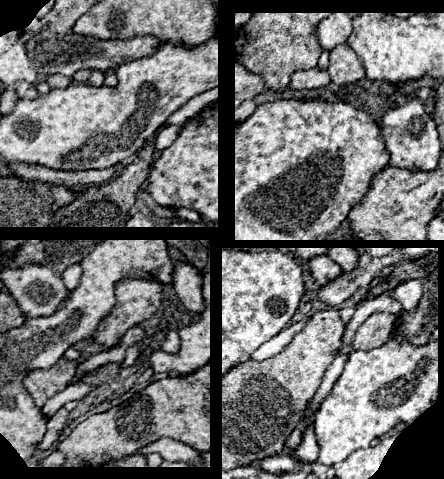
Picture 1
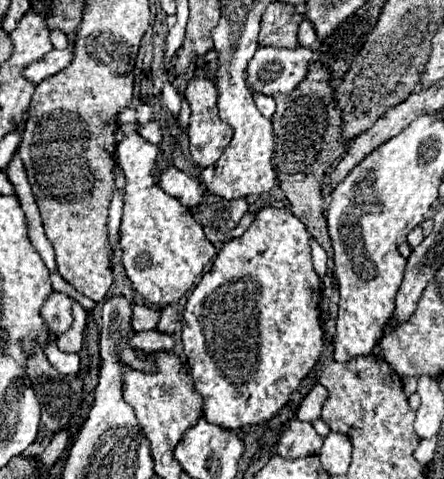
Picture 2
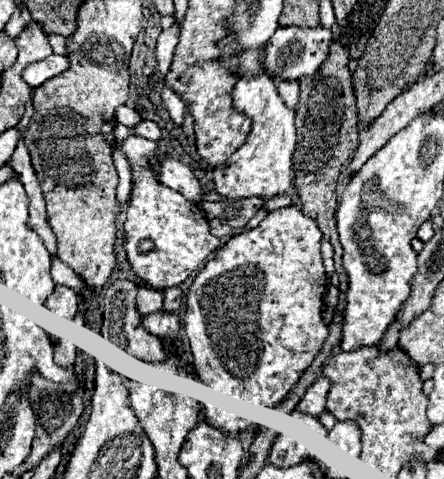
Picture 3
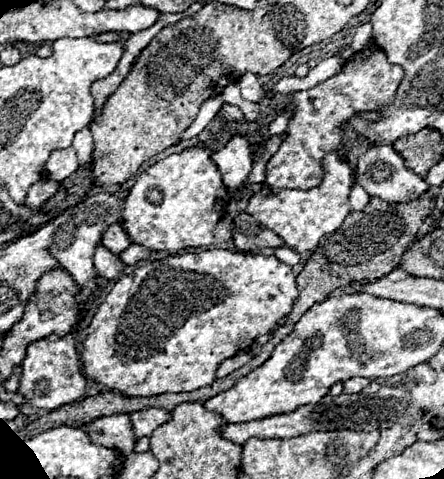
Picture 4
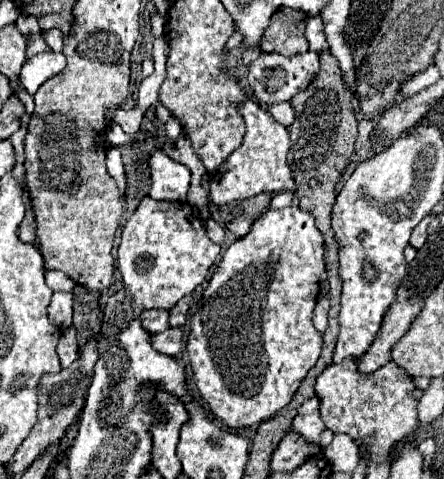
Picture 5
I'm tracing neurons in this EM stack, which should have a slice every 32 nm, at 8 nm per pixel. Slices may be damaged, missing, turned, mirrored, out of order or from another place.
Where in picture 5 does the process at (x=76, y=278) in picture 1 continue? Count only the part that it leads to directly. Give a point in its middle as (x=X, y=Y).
(x=284, y=113)

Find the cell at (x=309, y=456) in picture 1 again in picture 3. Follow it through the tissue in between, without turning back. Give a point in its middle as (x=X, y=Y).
(x=5, y=173)

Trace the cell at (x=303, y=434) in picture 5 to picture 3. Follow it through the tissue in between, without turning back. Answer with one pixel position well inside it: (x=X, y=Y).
(x=312, y=404)

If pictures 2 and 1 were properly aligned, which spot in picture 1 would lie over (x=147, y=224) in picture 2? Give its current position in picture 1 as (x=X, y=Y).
(x=247, y=322)

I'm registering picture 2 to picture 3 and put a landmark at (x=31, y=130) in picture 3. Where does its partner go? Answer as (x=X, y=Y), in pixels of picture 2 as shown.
(x=27, y=137)

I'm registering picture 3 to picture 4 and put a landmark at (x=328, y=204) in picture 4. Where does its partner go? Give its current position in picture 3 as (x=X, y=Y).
(x=274, y=130)

